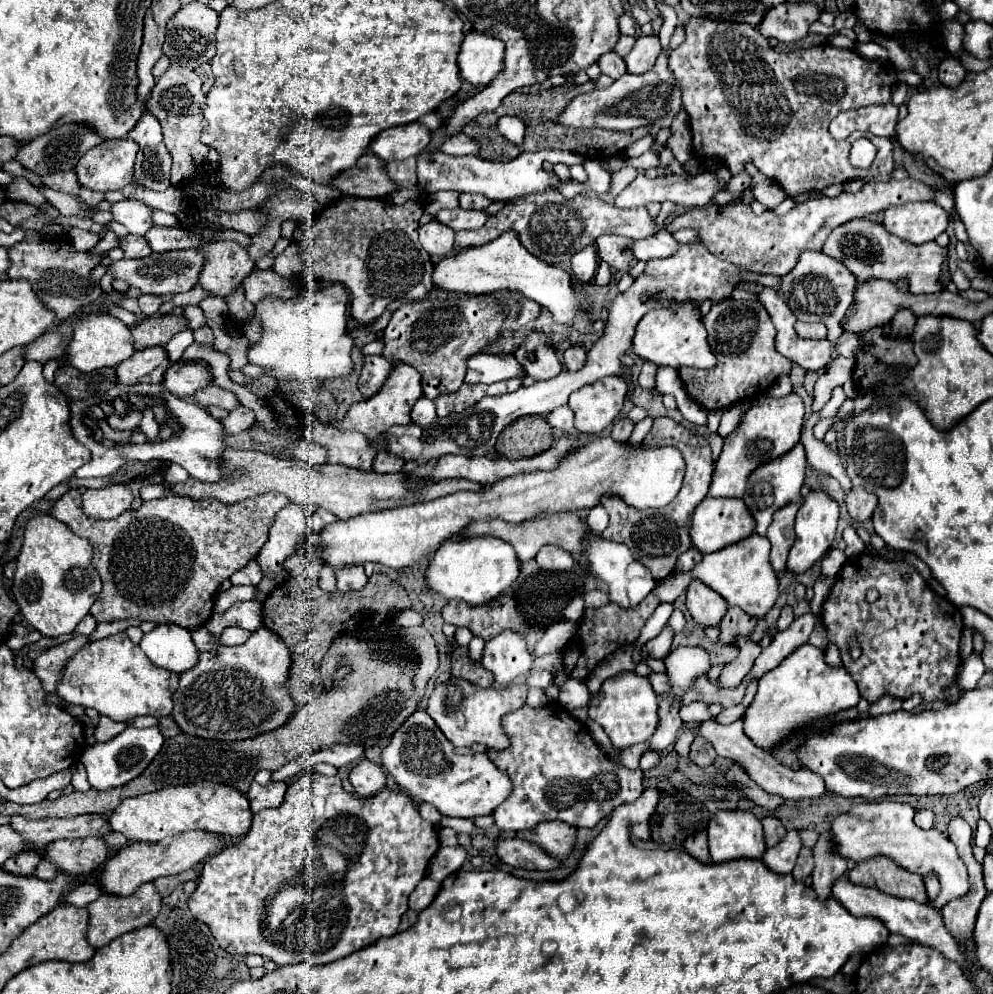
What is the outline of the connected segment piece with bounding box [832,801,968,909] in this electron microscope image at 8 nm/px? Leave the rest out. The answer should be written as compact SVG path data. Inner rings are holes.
M898 801L854 805L848 813L842 813L832 821L834 839L838 841L838 853L854 859L856 863L874 855L886 855L912 873L926 875L934 871L940 877L942 885L942 891L934 901L934 909L940 909L942 905L946 905L946 901L962 897L968 891L966 867L960 861L954 843L950 843L940 831L924 831L914 825L914 813L916 811L910 805Z

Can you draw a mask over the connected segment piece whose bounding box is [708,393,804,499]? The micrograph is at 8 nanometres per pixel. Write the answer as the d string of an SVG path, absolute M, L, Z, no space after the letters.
M796 393L782 399L774 397L758 399L746 411L740 425L730 435L724 437L722 453L716 461L708 495L740 499L746 491L746 479L752 475L754 469L758 469L766 461L782 457L782 453L786 455L790 449L794 449L800 443L802 423L804 423L804 405Z

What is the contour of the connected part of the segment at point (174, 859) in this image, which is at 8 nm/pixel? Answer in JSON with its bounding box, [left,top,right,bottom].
[98,831,226,895]

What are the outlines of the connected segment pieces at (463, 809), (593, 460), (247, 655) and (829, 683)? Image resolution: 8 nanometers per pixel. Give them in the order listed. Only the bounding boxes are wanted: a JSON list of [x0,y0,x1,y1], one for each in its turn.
[[382,711,512,817],[306,437,684,569],[170,627,296,741],[744,643,860,749]]

